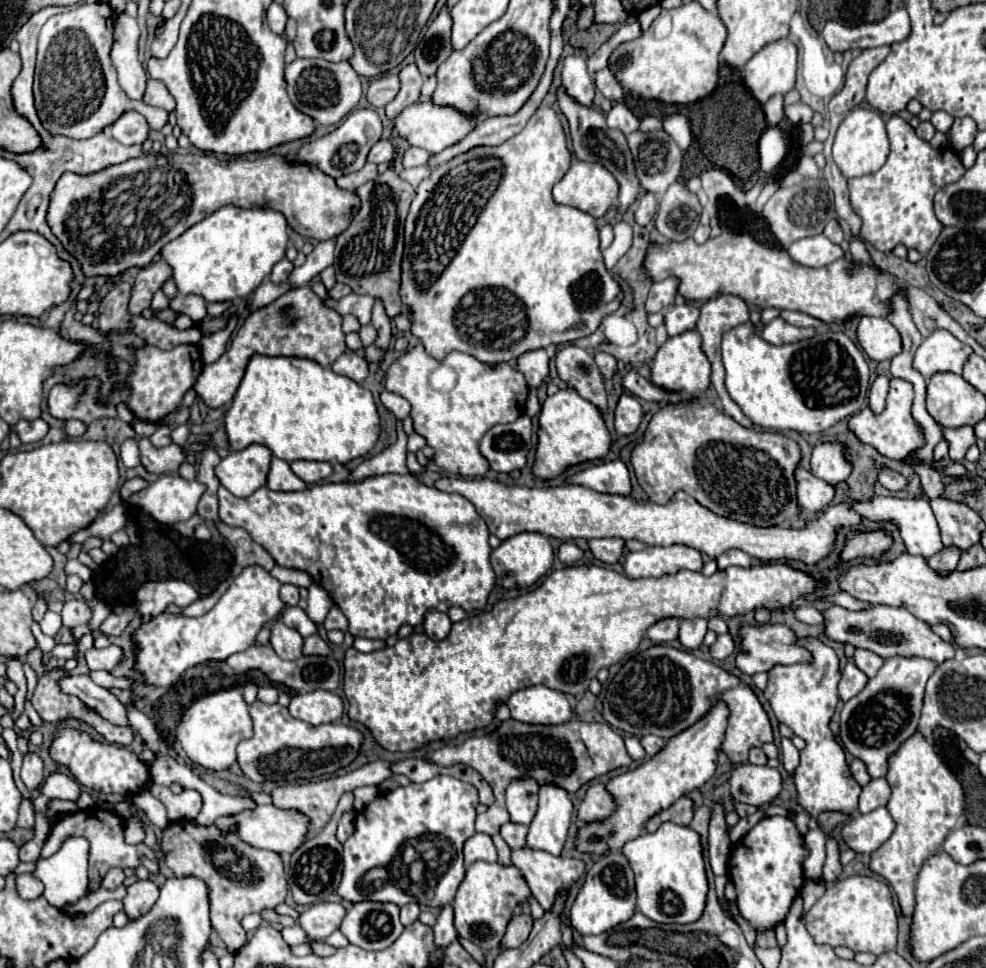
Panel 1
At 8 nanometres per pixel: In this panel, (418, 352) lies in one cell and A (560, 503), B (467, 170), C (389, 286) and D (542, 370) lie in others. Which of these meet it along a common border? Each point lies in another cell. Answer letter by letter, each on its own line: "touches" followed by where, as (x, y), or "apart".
A: touches (463, 477)
B: touches (477, 358)
C: apart
D: touches (522, 374)

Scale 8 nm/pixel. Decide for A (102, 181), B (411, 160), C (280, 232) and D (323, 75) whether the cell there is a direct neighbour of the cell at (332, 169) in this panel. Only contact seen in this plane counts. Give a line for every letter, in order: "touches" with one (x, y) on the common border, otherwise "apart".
A: touches (312, 166)
B: apart
C: apart
D: touches (347, 114)

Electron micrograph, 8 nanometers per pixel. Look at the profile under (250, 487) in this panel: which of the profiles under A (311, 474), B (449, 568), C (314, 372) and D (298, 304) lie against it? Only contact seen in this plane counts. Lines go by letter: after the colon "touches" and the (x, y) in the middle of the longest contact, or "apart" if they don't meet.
A: apart
B: touches (240, 496)
C: touches (253, 444)
D: apart

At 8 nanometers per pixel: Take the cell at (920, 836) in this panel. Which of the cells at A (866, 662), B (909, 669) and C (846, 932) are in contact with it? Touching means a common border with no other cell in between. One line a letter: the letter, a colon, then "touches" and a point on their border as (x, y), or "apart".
A: apart
B: touches (895, 750)
C: touches (885, 882)

